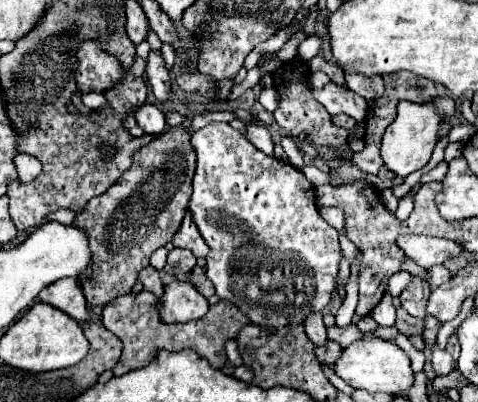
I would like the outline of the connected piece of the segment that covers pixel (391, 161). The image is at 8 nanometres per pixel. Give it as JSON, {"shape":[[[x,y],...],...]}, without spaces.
{"shape":[[[443,96],[437,98],[435,104],[431,104],[431,106],[421,106],[421,104],[405,102],[405,100],[399,102],[397,118],[387,126],[381,148],[379,148],[385,168],[389,168],[395,176],[401,176],[401,178],[409,176],[415,170],[421,170],[429,162],[433,148],[437,144],[439,122],[443,118],[453,118],[455,110],[457,110],[455,102],[451,98],[443,98]]]}

